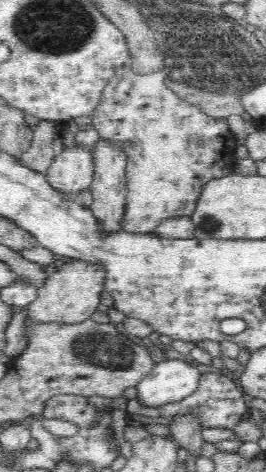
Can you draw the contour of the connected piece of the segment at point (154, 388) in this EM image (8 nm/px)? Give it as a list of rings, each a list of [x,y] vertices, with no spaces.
[[[157,358],[152,371],[135,385],[138,399],[144,406],[160,408],[177,403],[198,389],[200,371],[190,359]]]

